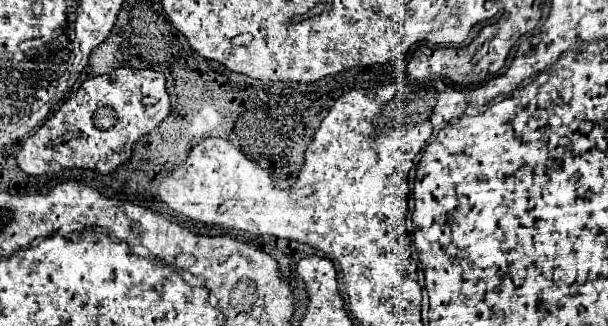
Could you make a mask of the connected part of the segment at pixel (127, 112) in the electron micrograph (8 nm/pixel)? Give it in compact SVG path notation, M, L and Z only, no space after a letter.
M117 68L113 76L95 76L81 84L75 96L71 96L51 118L43 122L43 126L29 136L21 152L17 156L17 164L23 172L39 176L59 170L71 170L71 168L87 168L97 174L111 174L117 166L127 162L131 158L131 150L137 140L141 140L145 134L149 134L153 128L157 128L165 118L169 116L169 94L165 90L165 76L157 70L135 70L135 68Z

